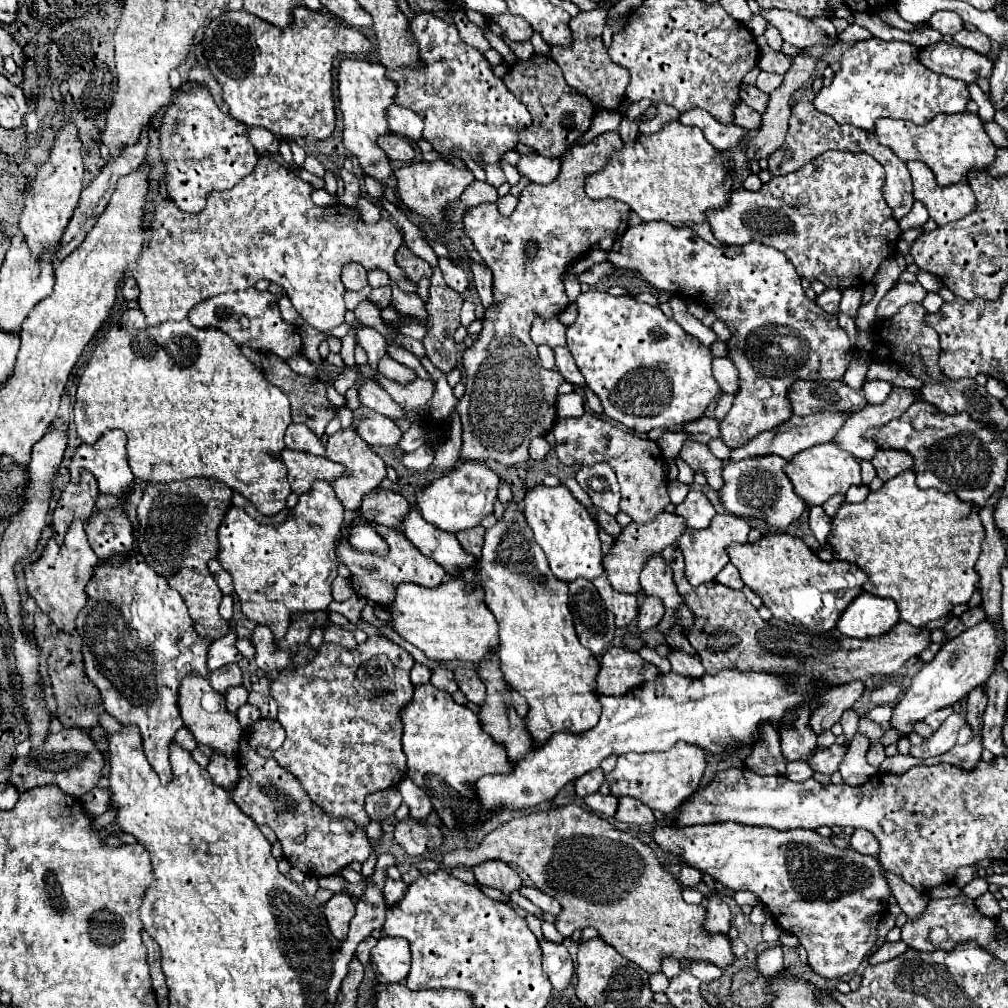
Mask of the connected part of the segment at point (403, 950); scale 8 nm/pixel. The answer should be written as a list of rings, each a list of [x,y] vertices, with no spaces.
[[[382,937],[370,953],[372,969],[380,983],[404,981],[410,971],[410,943],[398,937]]]

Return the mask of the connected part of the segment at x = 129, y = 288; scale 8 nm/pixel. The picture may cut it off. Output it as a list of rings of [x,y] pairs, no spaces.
[[[128,277],[128,279],[124,281],[124,285],[122,285],[122,295],[124,295],[128,301],[136,301],[136,299],[138,299],[138,283],[136,283],[136,279]]]

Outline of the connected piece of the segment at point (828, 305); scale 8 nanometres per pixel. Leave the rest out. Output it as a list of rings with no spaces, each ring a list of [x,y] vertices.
[[[826,289],[822,295],[818,295],[816,303],[826,311],[826,313],[838,313],[838,305],[842,299],[842,291],[840,289]]]

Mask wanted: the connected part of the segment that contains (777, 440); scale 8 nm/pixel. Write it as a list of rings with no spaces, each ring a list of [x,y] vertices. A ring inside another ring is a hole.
[[[822,411],[822,413],[814,413],[814,415],[806,415],[806,417],[796,417],[792,415],[786,423],[778,425],[772,431],[764,431],[758,437],[754,437],[750,443],[746,443],[744,447],[738,447],[730,453],[730,459],[738,461],[738,459],[750,459],[750,457],[764,457],[764,455],[780,455],[784,459],[792,459],[794,453],[800,453],[808,447],[814,447],[818,443],[828,443],[834,439],[836,431],[844,425],[844,421],[848,419],[848,415],[840,415],[840,413],[830,413],[830,411]]]

